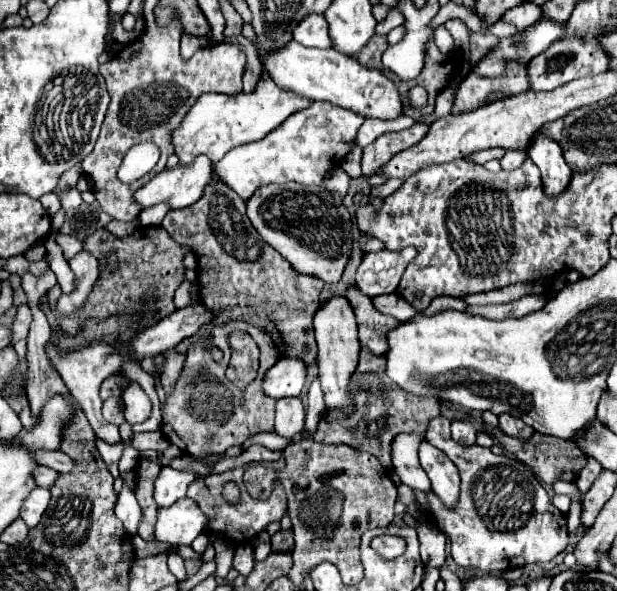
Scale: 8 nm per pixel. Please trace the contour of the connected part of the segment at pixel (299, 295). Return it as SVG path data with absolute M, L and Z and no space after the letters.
M211 181L197 203L169 211L161 225L179 245L193 247L201 303L221 313L217 319L203 325L197 335L181 341L176 346L179 353L185 355L191 343L209 339L207 331L213 325L243 319L267 329L281 355L299 357L307 365L315 361L317 343L313 335L313 315L321 307L323 281L295 273L291 263L261 239L247 219L245 203L231 189L225 189L219 181Z

